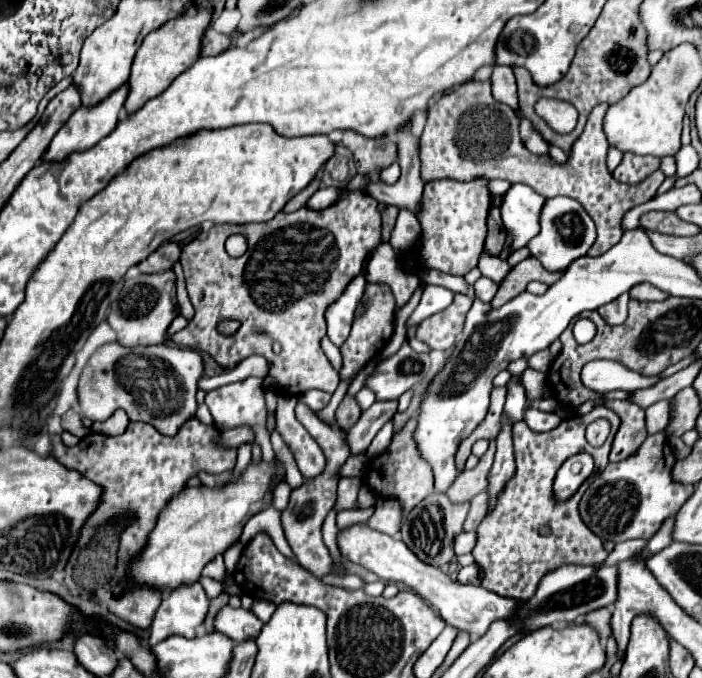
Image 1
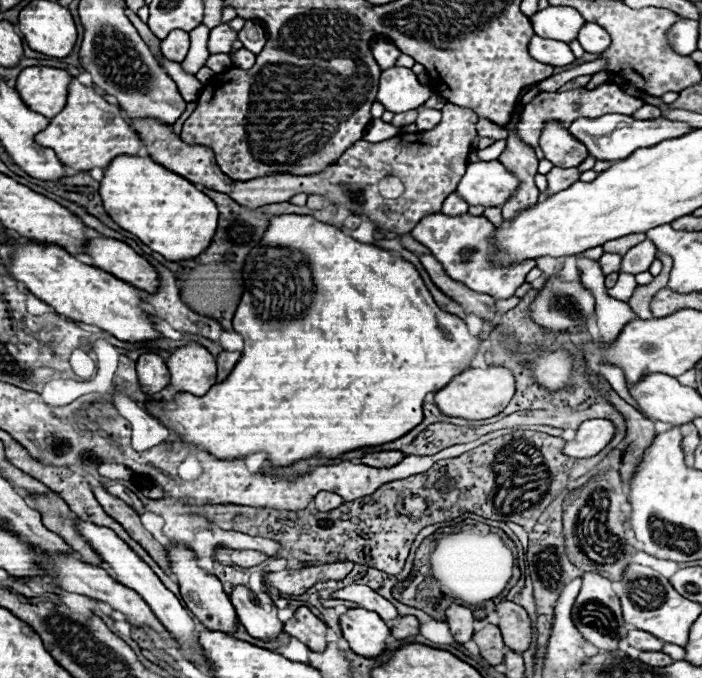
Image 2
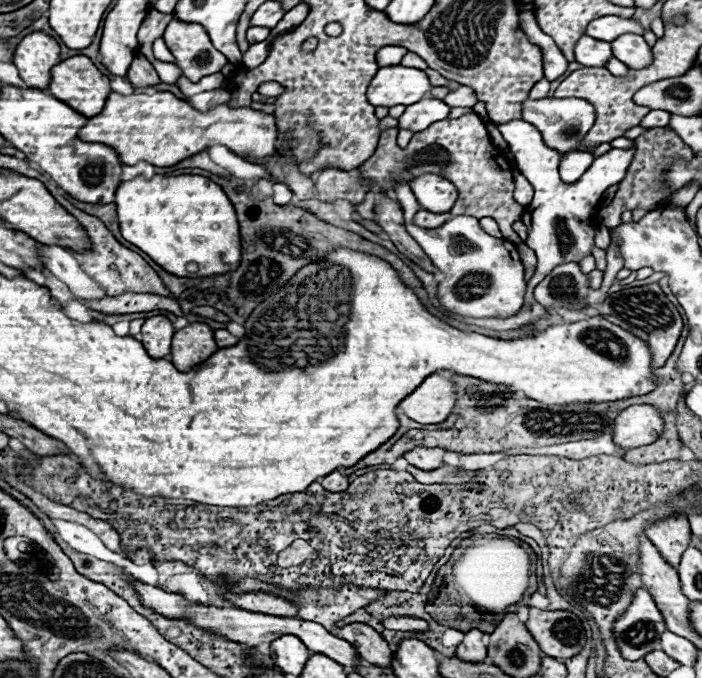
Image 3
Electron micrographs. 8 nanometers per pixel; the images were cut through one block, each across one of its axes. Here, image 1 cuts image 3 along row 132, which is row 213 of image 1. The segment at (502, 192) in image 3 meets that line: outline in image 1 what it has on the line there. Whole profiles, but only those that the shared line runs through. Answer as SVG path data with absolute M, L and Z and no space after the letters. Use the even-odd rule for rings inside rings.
M478 178L472 182L454 182L454 180L432 180L424 186L420 210L416 212L416 218L420 222L420 238L418 238L418 252L412 256L414 260L414 272L420 272L424 268L440 270L454 276L464 276L470 272L484 250L484 238L486 238L486 216L492 204L492 196L488 192L488 180ZM386 206L382 210L382 242L390 240L390 234L394 230L394 220L396 220L396 206Z

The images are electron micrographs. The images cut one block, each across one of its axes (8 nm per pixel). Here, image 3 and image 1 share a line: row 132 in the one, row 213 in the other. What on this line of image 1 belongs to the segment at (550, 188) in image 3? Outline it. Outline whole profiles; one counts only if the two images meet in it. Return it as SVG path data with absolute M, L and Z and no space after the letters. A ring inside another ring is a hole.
M514 184L502 198L502 222L510 232L510 254L524 248L540 232L540 210L546 198L530 186Z

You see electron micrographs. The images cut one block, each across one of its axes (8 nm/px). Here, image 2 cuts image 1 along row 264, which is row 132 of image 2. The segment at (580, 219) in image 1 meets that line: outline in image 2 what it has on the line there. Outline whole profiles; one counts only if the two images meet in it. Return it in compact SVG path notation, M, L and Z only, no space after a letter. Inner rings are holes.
M558 122L546 124L540 136L540 148L544 158L560 168L576 168L588 156L584 144L578 144L578 140L574 140L574 136Z

